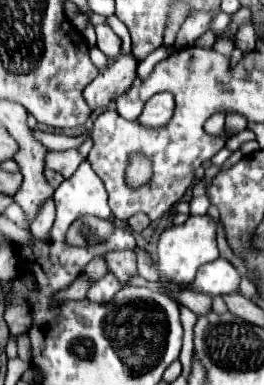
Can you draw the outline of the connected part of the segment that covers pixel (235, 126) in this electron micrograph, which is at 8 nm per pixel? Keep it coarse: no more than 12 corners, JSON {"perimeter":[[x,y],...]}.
{"perimeter":[[238,114],[226,116],[230,136],[246,130],[246,120]]}

